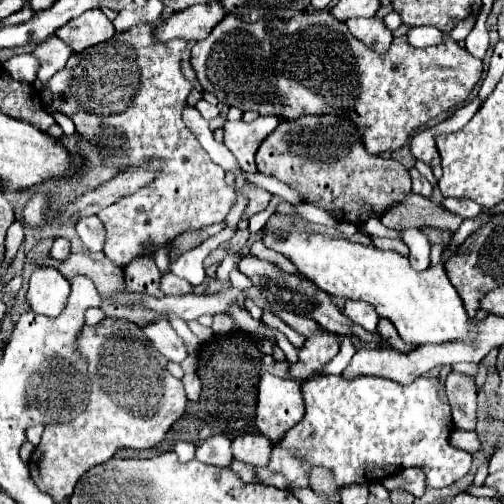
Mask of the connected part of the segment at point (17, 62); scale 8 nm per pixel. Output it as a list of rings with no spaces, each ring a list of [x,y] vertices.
[[[28,52],[28,54],[12,56],[2,66],[4,66],[4,70],[8,70],[8,74],[12,74],[12,78],[32,84],[36,80],[36,72],[40,68],[40,62],[32,52]]]

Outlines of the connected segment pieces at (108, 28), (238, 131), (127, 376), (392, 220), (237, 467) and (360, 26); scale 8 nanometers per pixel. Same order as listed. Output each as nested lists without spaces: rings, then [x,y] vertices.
[[[100,8],[88,10],[78,18],[72,18],[66,26],[56,30],[56,36],[62,38],[74,52],[82,52],[94,44],[110,40],[114,36],[112,22],[104,16]]]
[[[258,116],[254,122],[244,122],[244,120],[224,122],[224,144],[234,154],[234,158],[238,160],[240,168],[246,174],[256,172],[254,164],[256,148],[278,126],[278,122],[280,118],[276,116]]]
[[[104,318],[96,326],[84,326],[76,336],[76,350],[88,362],[88,376],[92,382],[90,402],[86,410],[68,424],[46,424],[40,444],[30,458],[30,474],[40,490],[50,494],[56,502],[66,500],[80,476],[96,466],[108,462],[120,448],[152,448],[156,446],[168,428],[184,414],[186,394],[182,382],[168,372],[168,358],[162,356],[152,342],[144,338],[140,326],[124,318]]]
[[[410,192],[410,194],[406,194],[406,198],[402,202],[390,206],[382,214],[381,222],[384,226],[396,228],[396,230],[434,226],[440,230],[456,232],[458,226],[462,224],[462,218],[442,210],[442,206],[430,202],[428,198]]]
[[[234,460],[230,468],[232,468],[244,482],[258,482],[258,480],[256,480],[256,468],[254,468],[254,466],[244,464],[242,460]]]
[[[378,16],[372,18],[350,18],[348,22],[350,32],[362,40],[366,46],[374,48],[376,52],[386,52],[392,42],[392,32],[386,28],[384,20]]]

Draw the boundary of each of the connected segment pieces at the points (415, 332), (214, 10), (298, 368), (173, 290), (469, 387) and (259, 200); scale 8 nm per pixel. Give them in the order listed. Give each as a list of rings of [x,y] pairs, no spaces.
[[[272,214],[262,228],[266,248],[284,254],[308,280],[330,296],[362,300],[376,308],[380,318],[388,318],[400,338],[412,346],[444,342],[476,342],[476,324],[464,312],[464,302],[450,284],[444,266],[436,264],[424,272],[410,268],[408,258],[396,252],[382,252],[376,246],[356,244],[342,236],[318,234],[296,224],[294,214]]]
[[[220,2],[210,4],[196,4],[192,8],[174,12],[172,18],[162,22],[156,28],[156,40],[168,42],[174,38],[186,38],[186,40],[204,40],[218,22],[226,16],[226,8]]]
[[[318,330],[310,338],[306,338],[306,344],[300,348],[300,360],[290,368],[292,376],[296,380],[304,380],[310,376],[316,376],[320,368],[332,360],[340,350],[342,336],[332,334],[328,330]]]
[[[168,272],[168,274],[162,276],[160,286],[162,286],[162,290],[164,290],[166,296],[170,296],[170,294],[190,294],[192,292],[192,284],[186,282],[186,280],[182,280],[182,278],[178,278],[172,272]]]
[[[450,372],[446,378],[446,396],[452,408],[454,426],[460,430],[476,428],[476,388],[472,378]]]
[[[246,184],[246,190],[244,190],[244,194],[248,196],[250,204],[248,204],[248,208],[244,210],[242,218],[250,218],[250,216],[254,216],[254,214],[262,212],[262,210],[268,206],[270,198],[272,198],[272,194],[270,194],[270,192],[266,192],[266,190],[258,188],[256,184]]]

